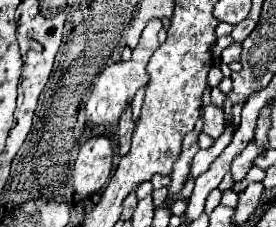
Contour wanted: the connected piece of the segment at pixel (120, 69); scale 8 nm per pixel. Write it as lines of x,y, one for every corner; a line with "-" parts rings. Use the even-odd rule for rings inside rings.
150,21
146,25
146,29
142,31
142,37
140,37
140,43
138,47
132,51
132,59
130,61
120,61
120,63
112,63
108,67
104,67
94,85
92,85
92,91
90,91
90,97
84,105
84,111
86,111
86,119
94,125
116,125
118,119
120,119
120,113
130,105
134,93
144,87
148,83
148,73
146,73
146,65
148,65
148,59
152,57
152,53
156,51
158,47
158,31
160,31
160,21

